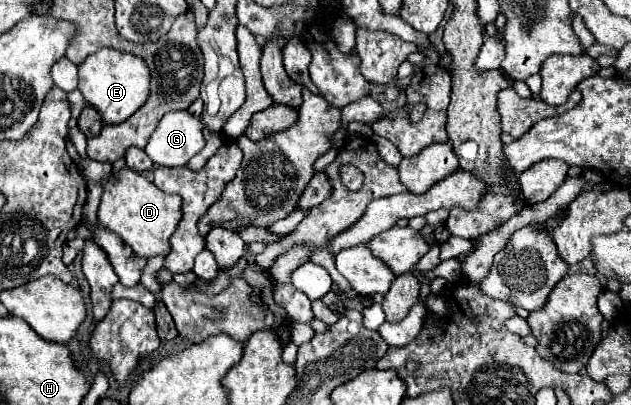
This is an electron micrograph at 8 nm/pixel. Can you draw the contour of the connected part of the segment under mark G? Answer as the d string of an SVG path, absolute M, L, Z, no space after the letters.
M169 111L153 131L145 153L153 165L179 167L185 165L205 145L203 123L187 111Z

